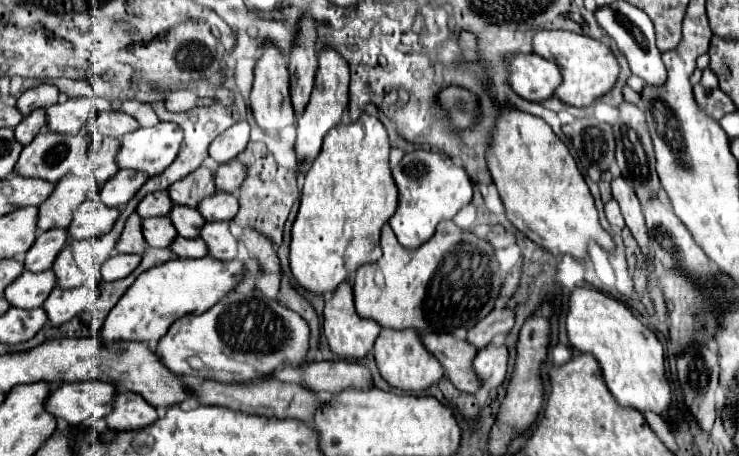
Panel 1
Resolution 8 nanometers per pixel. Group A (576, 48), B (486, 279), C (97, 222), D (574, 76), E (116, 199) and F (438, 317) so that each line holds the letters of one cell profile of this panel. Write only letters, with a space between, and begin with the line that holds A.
A D
B F
C
E

